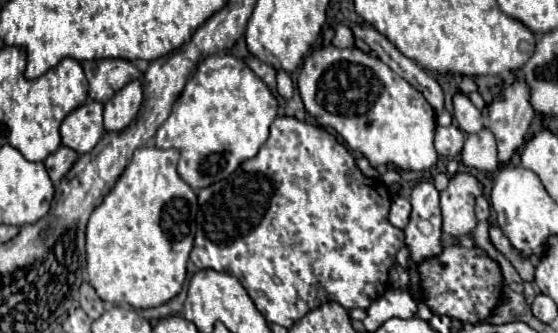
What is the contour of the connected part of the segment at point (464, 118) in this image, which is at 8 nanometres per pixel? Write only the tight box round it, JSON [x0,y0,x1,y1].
[453,93,485,135]

